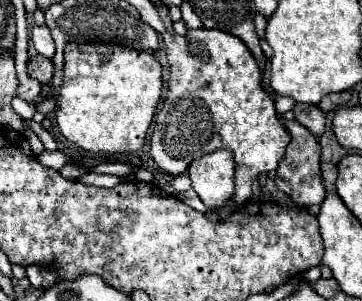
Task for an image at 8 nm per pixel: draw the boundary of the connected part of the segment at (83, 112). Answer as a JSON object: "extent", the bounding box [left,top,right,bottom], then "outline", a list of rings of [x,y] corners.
{"extent":[52,45,162,153],"outline":[[[66,45],[64,51],[64,83],[60,89],[54,89],[52,95],[58,97],[58,109],[56,109],[56,123],[60,133],[76,143],[78,147],[86,149],[86,151],[94,151],[94,153],[130,153],[130,151],[138,151],[144,145],[148,127],[152,123],[152,117],[156,113],[156,107],[160,103],[162,97],[162,65],[156,61],[156,57],[152,53],[140,53],[140,51],[132,51],[132,49],[120,49],[116,45],[82,45],[82,47],[74,47],[74,45]]]}

